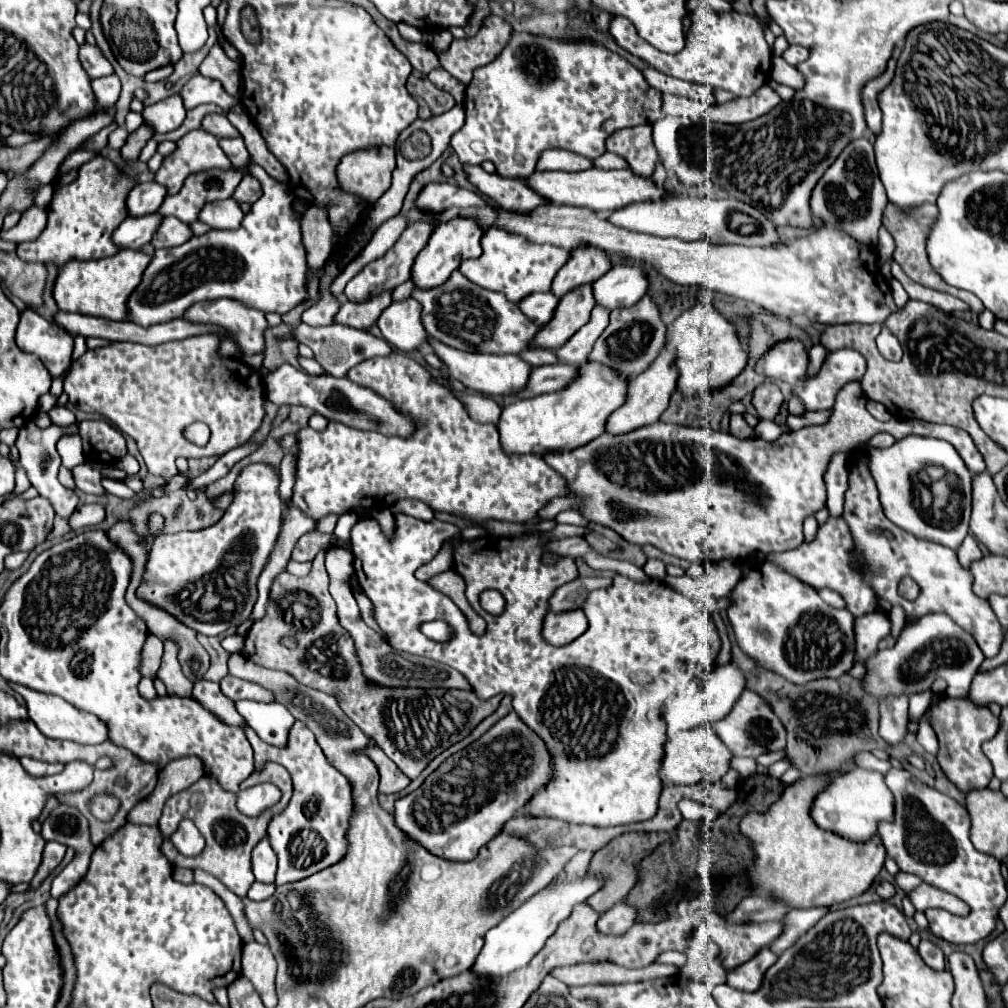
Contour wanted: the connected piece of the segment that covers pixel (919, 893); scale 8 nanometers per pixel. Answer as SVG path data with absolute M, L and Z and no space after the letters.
M920 883L914 891L908 893L908 897L912 905L916 907L916 911L926 911L931 907L941 908L958 916L966 916L970 912L969 906L964 901L960 901L958 897L944 893L926 883Z

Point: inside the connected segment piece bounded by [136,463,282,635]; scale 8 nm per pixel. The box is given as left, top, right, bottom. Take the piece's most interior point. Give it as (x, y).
(207, 580)

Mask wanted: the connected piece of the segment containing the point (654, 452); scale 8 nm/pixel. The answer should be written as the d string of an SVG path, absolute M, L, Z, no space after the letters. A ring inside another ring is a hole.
M860 381L846 383L836 397L832 417L824 425L808 425L800 431L784 431L776 441L742 441L730 433L714 433L712 429L690 429L658 421L626 435L600 435L594 441L574 449L574 453L546 453L546 463L566 481L568 495L546 503L538 511L538 519L554 519L560 511L574 509L590 523L610 527L622 539L640 547L654 545L660 551L686 561L738 561L750 557L754 551L778 553L802 545L804 519L816 515L826 505L824 473L830 459L840 451L852 451L876 433L890 433L896 439L904 439L908 435L944 439L956 447L972 473L986 471L986 461L966 431L922 419L892 419L888 423L876 421L866 409L868 399L862 395ZM616 505L622 505L630 513L616 513Z

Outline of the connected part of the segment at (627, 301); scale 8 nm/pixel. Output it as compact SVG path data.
M616 265L592 283L596 305L606 309L622 309L638 303L648 287L648 279L636 265Z

